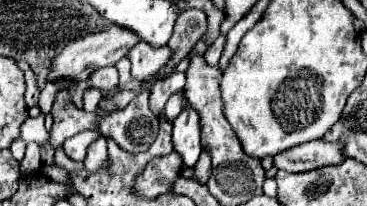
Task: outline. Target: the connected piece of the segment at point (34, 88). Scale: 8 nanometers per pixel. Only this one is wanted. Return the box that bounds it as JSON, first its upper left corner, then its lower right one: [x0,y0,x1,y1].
[16,61,40,109]

